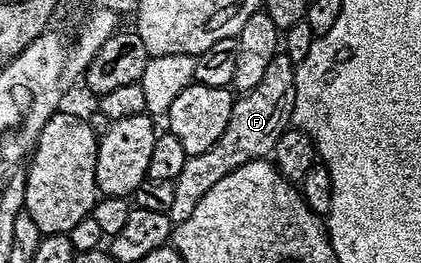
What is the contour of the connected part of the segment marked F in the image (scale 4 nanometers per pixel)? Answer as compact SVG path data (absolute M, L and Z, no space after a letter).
M279 53L271 61L271 65L267 65L263 73L263 81L259 81L259 85L255 85L255 89L238 94L234 98L231 121L227 121L227 129L223 129L223 137L219 137L219 141L215 141L211 149L198 155L190 155L179 177L173 180L175 193L167 212L173 224L187 221L187 217L195 213L195 205L203 201L203 193L207 193L211 185L223 181L227 173L239 169L239 165L247 165L252 159L266 158L272 152L279 137L291 123L295 101L296 72L294 63L283 53Z

